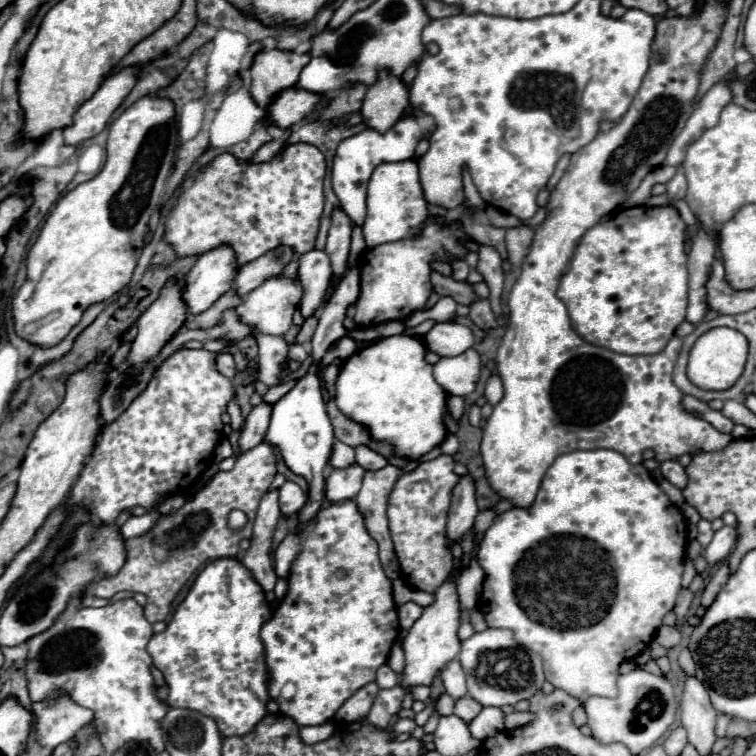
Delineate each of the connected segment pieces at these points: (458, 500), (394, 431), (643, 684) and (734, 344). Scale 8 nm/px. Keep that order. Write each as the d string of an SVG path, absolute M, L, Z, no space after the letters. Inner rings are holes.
M464 474L464 476L460 476L458 484L452 490L452 506L448 512L448 526L446 526L450 544L454 540L460 542L464 532L468 532L472 528L476 514L478 514L476 484L470 474Z
M390 336L380 342L374 342L356 354L352 354L340 368L336 378L336 404L342 414L358 424L364 424L372 438L386 440L396 448L396 456L420 458L430 452L434 446L440 446L446 440L446 428L442 424L442 414L446 412L448 394L436 384L432 376L432 366L424 360L426 346L412 336Z
M642 668L622 674L618 678L618 696L602 698L592 696L584 702L584 710L588 714L588 726L592 736L602 744L620 742L628 746L632 754L640 754L642 750L650 748L674 722L678 702L674 698L672 684L666 678L654 676Z
M712 328L704 332L690 350L690 358L688 358L690 382L698 384L698 388L704 390L726 390L744 372L746 356L748 356L748 340L744 334L732 328Z

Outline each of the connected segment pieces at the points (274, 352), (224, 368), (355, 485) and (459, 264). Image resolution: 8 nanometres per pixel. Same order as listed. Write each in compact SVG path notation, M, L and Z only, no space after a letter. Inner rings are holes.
M254 326L252 336L258 342L258 380L266 386L276 386L280 382L280 366L286 360L288 344L282 336L262 334Z
M224 352L224 354L220 354L220 356L216 358L216 368L218 368L218 372L224 374L226 378L234 378L234 376L236 376L234 358L232 358L232 354L228 354L228 352Z
M350 464L344 470L332 468L330 474L326 476L324 498L332 504L356 498L358 490L362 486L362 476L364 476L364 468L360 464Z
M454 260L452 262L452 278L454 280L466 280L468 272L470 272L470 266L464 260Z

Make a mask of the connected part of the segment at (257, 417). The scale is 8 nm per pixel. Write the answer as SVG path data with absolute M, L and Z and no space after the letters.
M262 402L252 408L252 412L248 414L244 428L240 432L240 440L238 440L242 452L260 444L260 438L266 434L266 428L270 424L270 416L272 416L272 404Z

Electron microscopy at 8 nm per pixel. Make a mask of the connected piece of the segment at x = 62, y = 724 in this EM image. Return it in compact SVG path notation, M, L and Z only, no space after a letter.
M60 694L58 698L50 698L44 702L34 702L32 708L36 716L38 742L50 748L72 740L76 732L94 716L90 708L76 704L68 694Z

